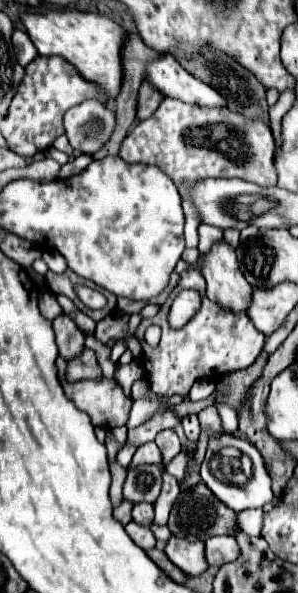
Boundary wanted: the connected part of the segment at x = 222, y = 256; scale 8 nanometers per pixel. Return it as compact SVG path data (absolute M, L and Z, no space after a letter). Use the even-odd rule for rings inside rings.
M217 242L209 254L203 254L199 258L201 264L201 274L207 280L207 298L217 302L219 306L229 308L231 312L247 312L249 310L249 302L251 302L251 286L249 282L245 282L239 266L237 266L237 258L235 258L235 250L227 244L227 242Z

